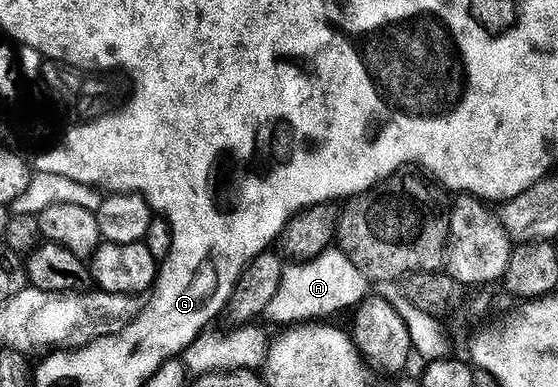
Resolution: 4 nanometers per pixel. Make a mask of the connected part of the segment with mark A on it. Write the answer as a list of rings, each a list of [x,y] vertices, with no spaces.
[[[328,250],[320,256],[299,262],[296,268],[288,267],[281,282],[281,290],[267,301],[266,319],[275,324],[293,326],[298,322],[319,322],[324,318],[335,318],[346,308],[358,309],[368,299],[367,280],[369,276],[360,265],[354,264],[343,252]]]

